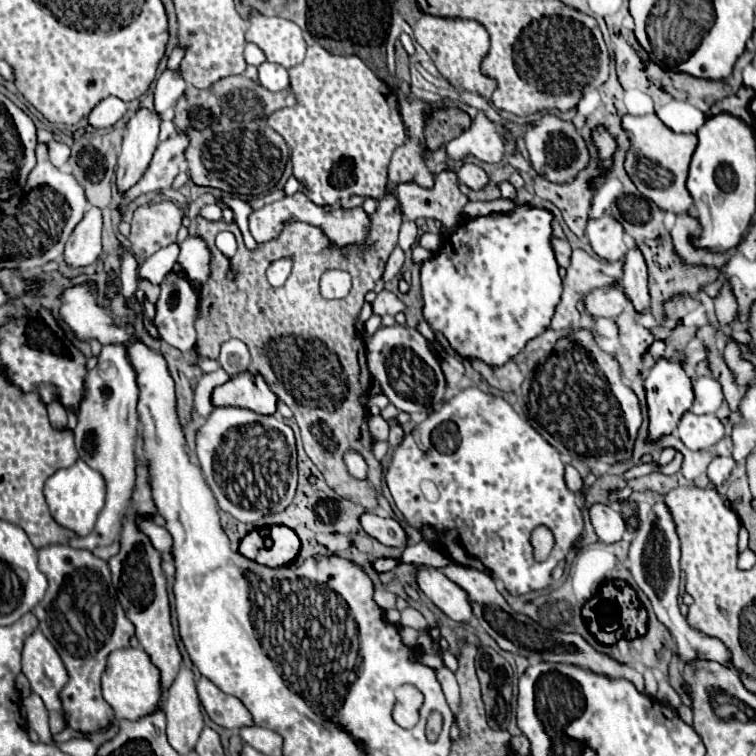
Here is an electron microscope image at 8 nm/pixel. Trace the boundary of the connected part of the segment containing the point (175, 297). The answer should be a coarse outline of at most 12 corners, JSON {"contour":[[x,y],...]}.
{"contour":[[177,273],[161,283],[155,327],[183,353],[195,347],[199,297]]}

